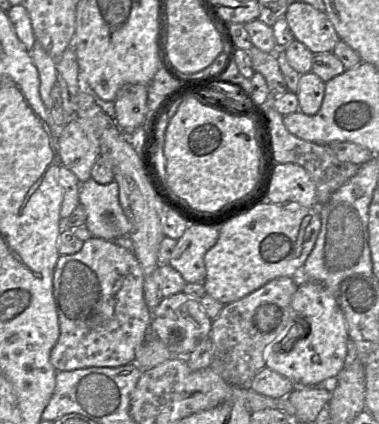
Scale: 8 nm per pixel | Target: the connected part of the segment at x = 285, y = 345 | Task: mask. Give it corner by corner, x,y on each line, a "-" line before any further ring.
307,281
297,286
291,307
296,314
296,322
280,343
269,343
265,347
265,366
290,379
297,386
316,386
329,377
336,377
344,369
349,339
337,298
320,283

